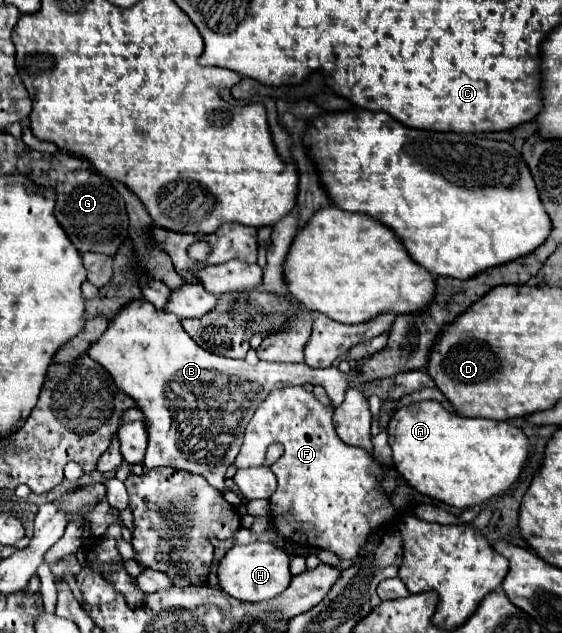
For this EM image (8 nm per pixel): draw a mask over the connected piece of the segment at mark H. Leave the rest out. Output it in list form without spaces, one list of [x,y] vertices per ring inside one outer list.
[[[249,543],[249,545],[235,545],[225,553],[217,567],[219,587],[239,601],[263,601],[277,597],[283,593],[291,581],[289,573],[291,557],[277,549],[273,543]]]

